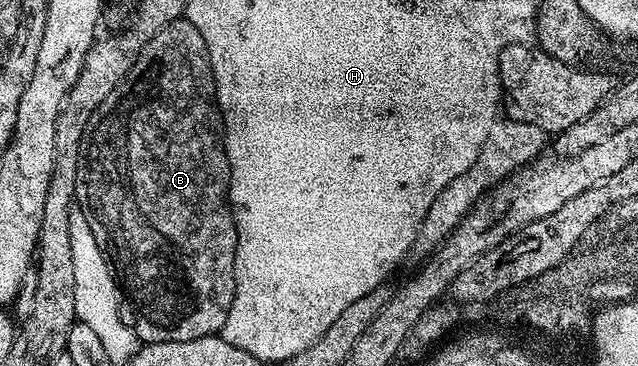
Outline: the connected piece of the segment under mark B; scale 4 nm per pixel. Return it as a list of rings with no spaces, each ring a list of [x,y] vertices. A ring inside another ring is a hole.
[[[187,19],[171,22],[145,49],[137,55],[131,70],[103,98],[103,102],[93,112],[79,154],[77,171],[76,203],[87,210],[91,234],[99,242],[105,259],[109,261],[114,277],[123,297],[123,308],[127,313],[127,323],[137,333],[138,341],[146,344],[155,342],[187,342],[204,336],[215,336],[227,322],[231,302],[234,301],[237,285],[237,259],[240,252],[240,229],[237,222],[236,204],[233,201],[233,160],[229,154],[229,120],[225,119],[225,104],[221,104],[221,88],[218,88],[217,70],[214,68],[209,42],[202,35],[197,24],[191,26]]]

